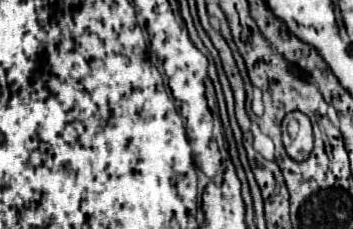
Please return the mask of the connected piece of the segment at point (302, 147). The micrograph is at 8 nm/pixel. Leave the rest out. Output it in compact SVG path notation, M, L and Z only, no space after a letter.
M293 112L291 116L299 122L299 132L297 132L295 138L291 138L289 134L283 134L283 144L285 144L287 154L293 160L305 160L311 154L311 150L313 150L311 120L303 112Z

